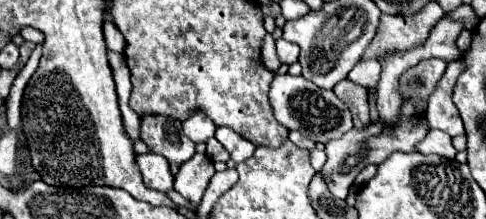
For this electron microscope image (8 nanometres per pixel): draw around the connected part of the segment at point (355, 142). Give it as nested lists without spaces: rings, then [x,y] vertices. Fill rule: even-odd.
[[[405,100],[401,106],[401,118],[395,126],[385,126],[381,122],[377,124],[369,124],[363,130],[349,130],[347,134],[343,134],[339,140],[331,140],[325,144],[325,154],[327,154],[327,162],[323,164],[323,168],[319,170],[319,174],[323,174],[323,180],[329,186],[329,192],[335,198],[345,200],[345,196],[349,194],[349,188],[355,180],[355,176],[369,164],[381,164],[383,160],[387,160],[393,152],[413,152],[415,144],[421,142],[427,134],[429,128],[425,126],[417,126],[411,122],[411,118],[419,118],[425,114],[427,104],[419,102],[419,100]]]

